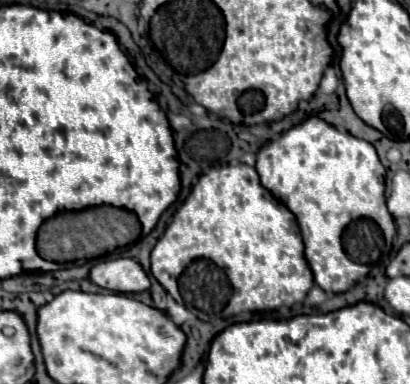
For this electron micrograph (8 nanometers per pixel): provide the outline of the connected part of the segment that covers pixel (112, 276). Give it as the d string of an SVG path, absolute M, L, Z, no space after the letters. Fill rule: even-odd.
M110 258L98 262L90 270L90 280L106 290L136 294L150 288L150 278L140 266L140 262L132 258Z

